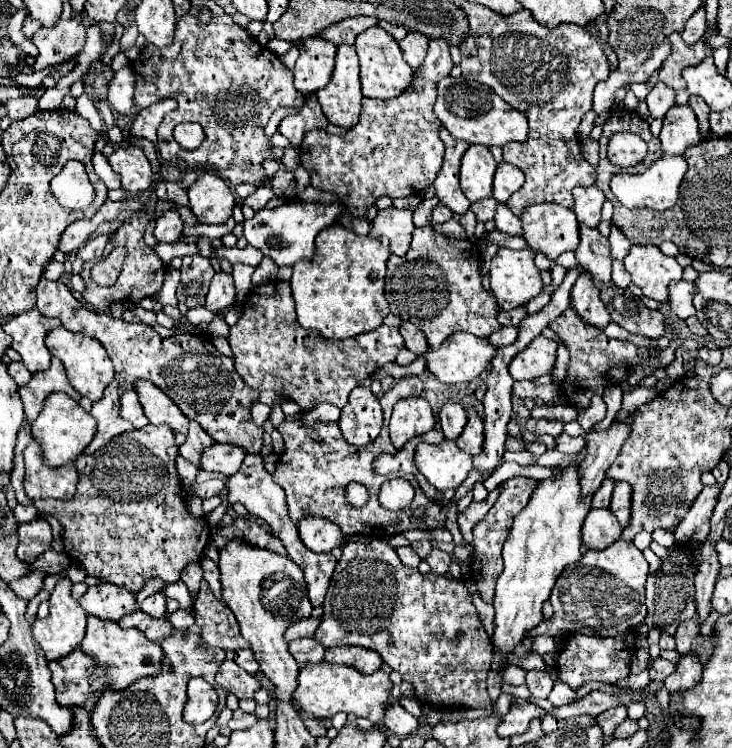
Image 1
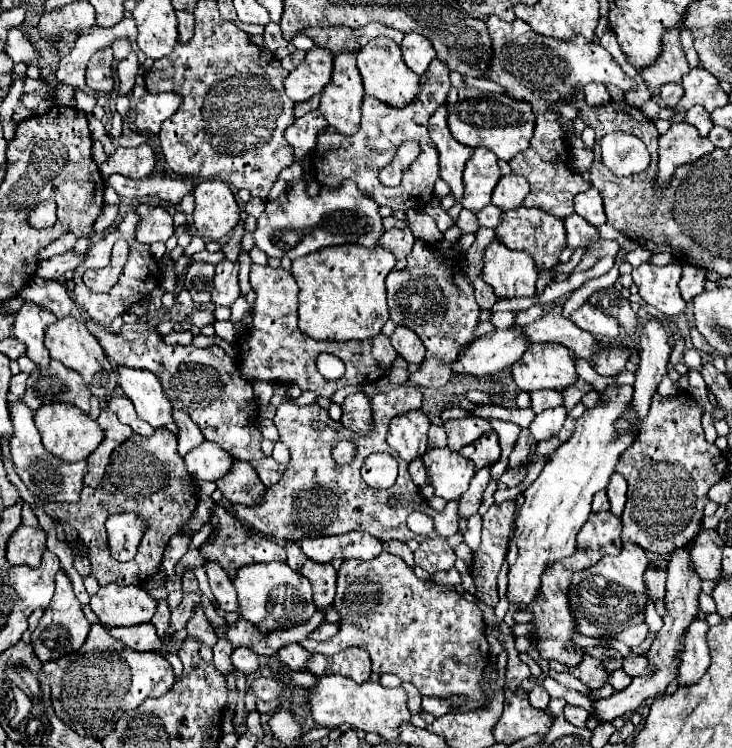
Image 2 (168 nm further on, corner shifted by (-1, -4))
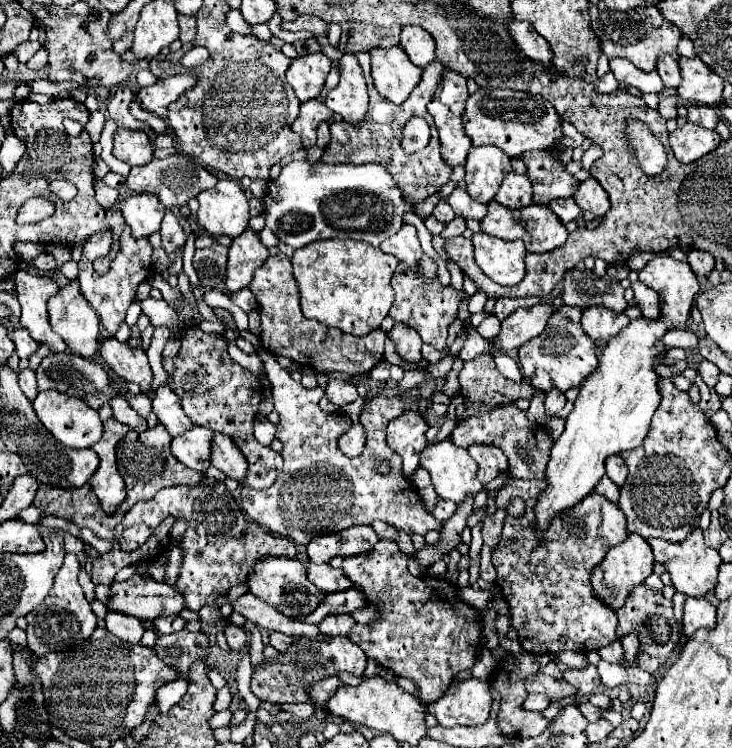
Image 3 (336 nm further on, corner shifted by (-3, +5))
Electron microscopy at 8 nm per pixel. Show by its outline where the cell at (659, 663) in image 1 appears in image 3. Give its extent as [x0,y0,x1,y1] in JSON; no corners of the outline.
[598,640,624,664]

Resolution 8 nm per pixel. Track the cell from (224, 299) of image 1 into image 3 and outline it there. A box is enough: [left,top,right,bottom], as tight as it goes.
[226,230,268,292]

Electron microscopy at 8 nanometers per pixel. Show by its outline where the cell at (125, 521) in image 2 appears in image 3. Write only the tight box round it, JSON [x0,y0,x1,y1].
[116,476,296,612]

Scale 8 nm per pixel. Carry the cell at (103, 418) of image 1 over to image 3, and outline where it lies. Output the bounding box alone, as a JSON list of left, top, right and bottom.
[90,418,128,514]

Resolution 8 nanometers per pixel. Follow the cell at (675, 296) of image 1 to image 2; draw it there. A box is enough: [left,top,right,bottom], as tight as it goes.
[680,265,704,303]

